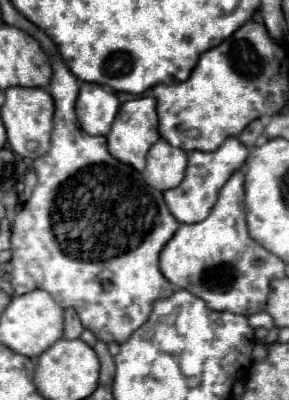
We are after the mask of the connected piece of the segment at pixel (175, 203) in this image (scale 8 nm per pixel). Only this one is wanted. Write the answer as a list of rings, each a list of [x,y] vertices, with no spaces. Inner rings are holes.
[[[229,137],[217,151],[213,153],[205,153],[205,151],[191,151],[189,153],[189,163],[187,163],[187,173],[185,173],[185,179],[179,187],[175,189],[169,189],[165,191],[165,203],[167,207],[171,209],[173,217],[179,221],[179,223],[199,223],[203,221],[215,201],[217,201],[217,195],[219,195],[219,189],[227,183],[227,179],[239,171],[245,161],[247,161],[247,147],[239,143],[239,139],[235,137]]]

